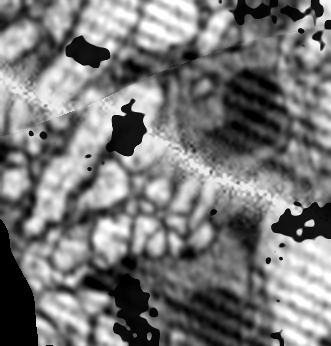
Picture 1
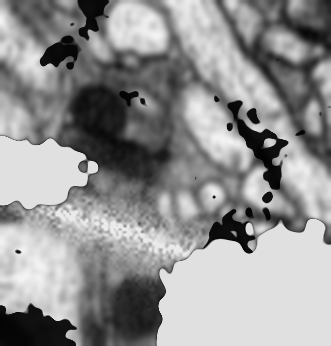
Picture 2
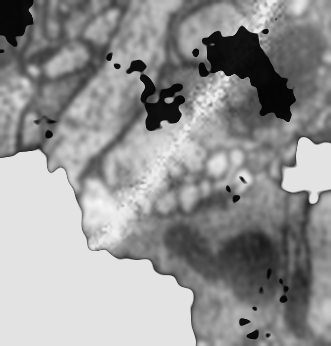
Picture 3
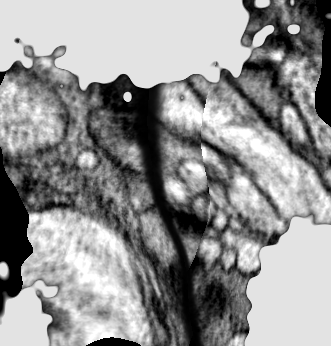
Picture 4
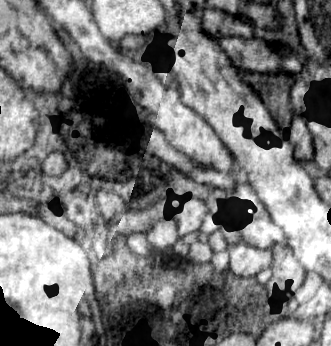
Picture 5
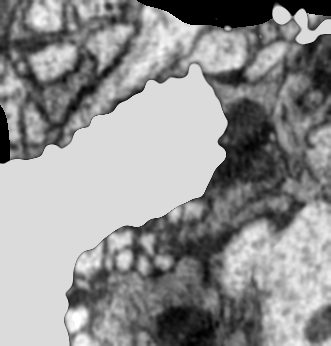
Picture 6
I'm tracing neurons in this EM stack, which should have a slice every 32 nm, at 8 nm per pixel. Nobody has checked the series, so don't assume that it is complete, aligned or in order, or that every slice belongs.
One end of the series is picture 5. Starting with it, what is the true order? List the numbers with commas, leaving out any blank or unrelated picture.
5, 4, 3, 2, 1, 6

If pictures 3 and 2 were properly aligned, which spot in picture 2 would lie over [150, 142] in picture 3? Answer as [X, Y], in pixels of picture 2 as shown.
[213, 127]

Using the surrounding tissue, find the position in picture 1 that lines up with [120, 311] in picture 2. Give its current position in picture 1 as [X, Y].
[233, 318]

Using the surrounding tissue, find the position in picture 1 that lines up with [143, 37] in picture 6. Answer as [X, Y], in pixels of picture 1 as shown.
[95, 5]

